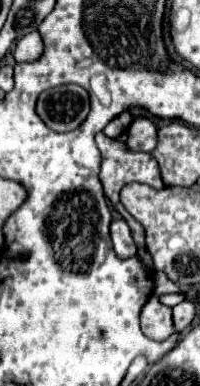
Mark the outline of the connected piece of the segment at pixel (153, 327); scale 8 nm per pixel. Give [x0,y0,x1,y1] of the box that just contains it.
[141,295,175,341]

